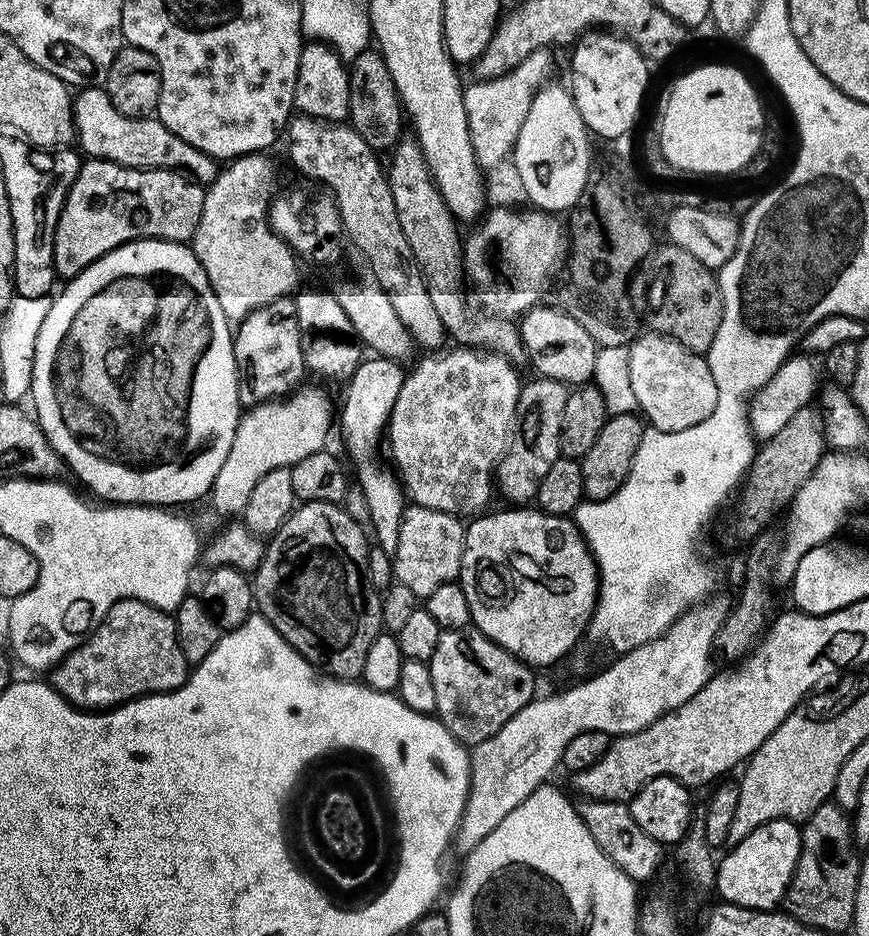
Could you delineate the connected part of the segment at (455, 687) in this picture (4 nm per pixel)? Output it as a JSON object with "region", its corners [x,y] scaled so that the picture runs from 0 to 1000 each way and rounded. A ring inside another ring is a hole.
{"region":[[[545,669],[521,675],[507,674],[504,690],[491,712],[503,750],[501,764],[520,787],[535,797],[554,795],[573,784],[573,780],[618,743],[618,719]]]}

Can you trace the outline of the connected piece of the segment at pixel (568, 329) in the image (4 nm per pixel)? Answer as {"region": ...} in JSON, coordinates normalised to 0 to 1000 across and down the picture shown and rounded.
{"region":[[[618,327],[608,330],[597,339],[598,363],[603,366],[605,385],[618,393],[620,401],[628,406],[641,406],[655,412],[678,409],[684,400],[684,382],[687,368],[656,335],[639,327]]]}

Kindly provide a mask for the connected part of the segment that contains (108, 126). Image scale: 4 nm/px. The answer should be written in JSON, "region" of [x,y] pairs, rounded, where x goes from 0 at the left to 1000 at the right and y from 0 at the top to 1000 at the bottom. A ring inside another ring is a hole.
{"region":[[[93,93],[85,103],[83,124],[87,128],[87,150],[97,157],[98,168],[125,171],[146,179],[197,179],[236,199],[249,193],[251,172],[247,169],[205,147],[205,143],[200,143],[182,126],[140,122],[127,109],[119,93]]]}

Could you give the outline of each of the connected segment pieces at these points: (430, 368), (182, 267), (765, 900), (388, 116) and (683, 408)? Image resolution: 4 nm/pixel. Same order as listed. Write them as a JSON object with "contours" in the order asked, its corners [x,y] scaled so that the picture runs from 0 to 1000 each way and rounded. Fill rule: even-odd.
{"contours":[[[[520,370],[514,374],[502,374],[489,385],[483,385],[479,389],[479,394],[471,396],[465,403],[465,411],[458,421],[458,425],[453,429],[453,438],[446,448],[446,456],[444,458],[444,476],[446,472],[446,483],[451,486],[451,496],[455,507],[458,510],[468,533],[474,538],[481,541],[490,541],[495,545],[509,545],[519,551],[530,553],[543,553],[549,549],[556,548],[563,542],[562,537],[566,534],[566,526],[568,530],[568,510],[571,500],[575,496],[577,489],[585,483],[585,475],[591,469],[591,463],[596,456],[596,429],[598,428],[598,416],[601,413],[601,405],[594,399],[595,390],[586,385],[582,380],[574,380],[571,376],[559,376],[550,372],[540,372],[537,370]]],[[[153,256],[150,261],[142,261],[139,265],[133,265],[129,269],[123,269],[117,276],[113,276],[99,288],[94,288],[94,293],[90,293],[84,299],[77,300],[72,304],[74,309],[69,313],[66,311],[62,316],[62,323],[58,329],[58,333],[53,338],[53,342],[48,346],[48,350],[44,354],[43,370],[39,374],[39,391],[38,404],[35,420],[35,428],[41,435],[39,439],[39,448],[46,454],[47,459],[53,464],[53,468],[60,474],[60,479],[74,493],[75,497],[102,521],[106,526],[112,526],[116,530],[114,533],[120,536],[128,536],[130,540],[136,538],[154,538],[158,541],[203,541],[198,538],[216,538],[220,534],[226,534],[229,530],[238,531],[244,525],[244,516],[246,511],[251,511],[251,502],[255,502],[255,494],[260,494],[260,485],[265,485],[267,473],[269,472],[269,464],[276,454],[278,443],[278,433],[274,425],[274,417],[278,412],[278,403],[272,396],[272,388],[269,387],[269,374],[267,373],[268,351],[265,344],[260,340],[260,335],[255,335],[255,327],[251,327],[251,318],[246,314],[246,310],[239,304],[237,293],[232,288],[232,284],[228,280],[224,269],[221,268],[216,261],[200,261],[197,256]]],[[[892,876],[872,882],[868,891],[841,903],[832,911],[834,915],[827,916],[823,947],[827,960],[855,970],[892,971],[907,954],[919,911],[921,885],[913,877]]],[[[425,53],[407,61],[400,73],[400,87],[403,88],[403,118],[400,119],[403,136],[427,158],[434,160],[455,158],[456,151],[461,149],[460,136],[464,132],[466,136],[467,124],[453,92],[453,83],[449,83],[449,75],[436,54]]],[[[742,354],[723,372],[723,386],[732,435],[749,456],[763,462],[789,459],[808,451],[822,438],[826,412],[822,412],[822,400],[817,400],[814,384],[789,374],[785,365],[759,355]]]]}

